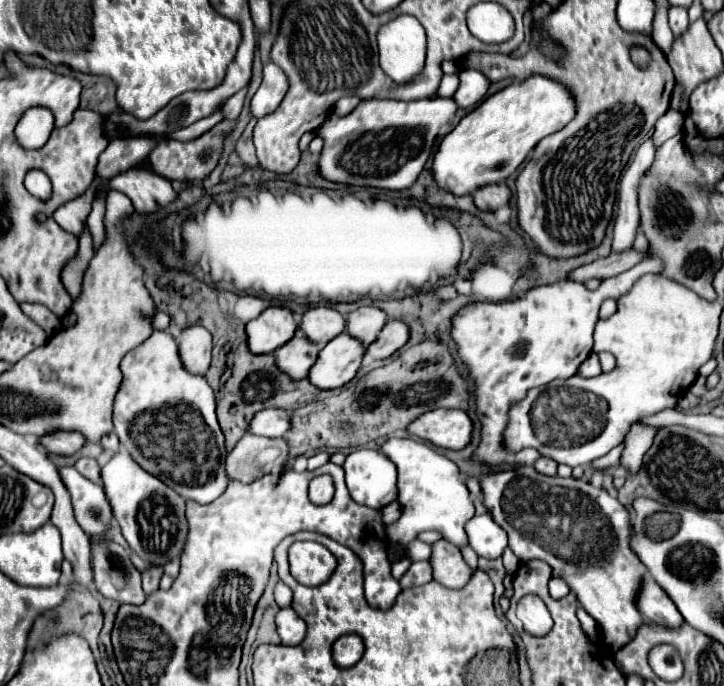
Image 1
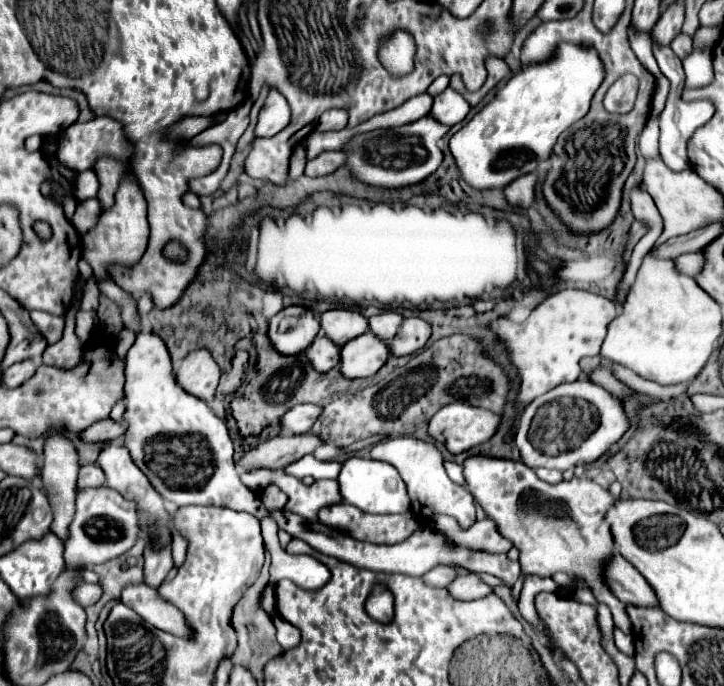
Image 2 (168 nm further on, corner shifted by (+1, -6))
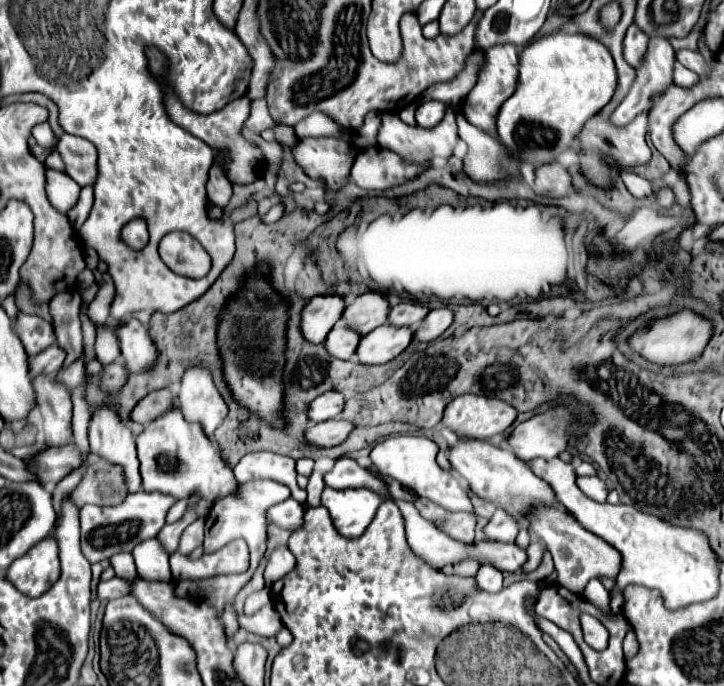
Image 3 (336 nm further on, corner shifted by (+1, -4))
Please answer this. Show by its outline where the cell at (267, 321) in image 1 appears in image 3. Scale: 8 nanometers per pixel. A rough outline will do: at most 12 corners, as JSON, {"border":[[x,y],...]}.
{"border":[[341,295],[313,297],[301,329],[323,343],[345,309]]}

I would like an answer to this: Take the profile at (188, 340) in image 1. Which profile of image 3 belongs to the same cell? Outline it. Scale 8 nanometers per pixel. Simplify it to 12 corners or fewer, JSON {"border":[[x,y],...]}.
{"border":[[205,367],[183,375],[177,403],[207,437],[227,405]]}

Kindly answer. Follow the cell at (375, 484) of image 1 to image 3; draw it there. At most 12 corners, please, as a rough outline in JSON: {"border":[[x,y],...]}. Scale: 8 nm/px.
{"border":[[339,457],[323,475],[327,487],[377,487],[369,471]]}

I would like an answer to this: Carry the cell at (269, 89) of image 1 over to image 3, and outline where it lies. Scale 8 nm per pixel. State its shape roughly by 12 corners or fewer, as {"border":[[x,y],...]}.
{"border":[[285,125],[263,131],[267,141],[283,141],[293,147],[295,133]]}

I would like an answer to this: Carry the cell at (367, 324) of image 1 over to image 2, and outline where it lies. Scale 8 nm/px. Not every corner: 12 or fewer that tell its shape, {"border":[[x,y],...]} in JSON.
{"border":[[381,311],[369,319],[367,331],[381,341],[393,339],[403,315]]}

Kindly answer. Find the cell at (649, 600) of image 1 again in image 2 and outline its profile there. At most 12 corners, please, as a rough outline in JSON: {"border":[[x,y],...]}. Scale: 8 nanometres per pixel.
{"border":[[619,553],[605,579],[625,605],[659,607],[653,587]]}

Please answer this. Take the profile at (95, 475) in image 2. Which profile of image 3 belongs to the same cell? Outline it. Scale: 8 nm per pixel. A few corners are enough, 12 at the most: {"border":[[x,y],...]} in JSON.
{"border":[[89,465],[71,493],[83,505],[117,505],[129,495],[123,467]]}

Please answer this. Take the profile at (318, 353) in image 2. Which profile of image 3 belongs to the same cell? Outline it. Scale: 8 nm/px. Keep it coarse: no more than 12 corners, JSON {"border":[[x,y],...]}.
{"border":[[339,323],[325,347],[337,359],[353,359],[359,331]]}

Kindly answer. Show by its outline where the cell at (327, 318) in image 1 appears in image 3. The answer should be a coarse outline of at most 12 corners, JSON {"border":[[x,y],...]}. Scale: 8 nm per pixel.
{"border":[[367,291],[345,307],[345,323],[367,335],[387,323],[389,301]]}

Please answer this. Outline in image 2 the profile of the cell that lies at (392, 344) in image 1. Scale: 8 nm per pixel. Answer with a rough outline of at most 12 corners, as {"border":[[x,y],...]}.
{"border":[[409,317],[387,343],[391,357],[419,351],[431,335],[427,321]]}

